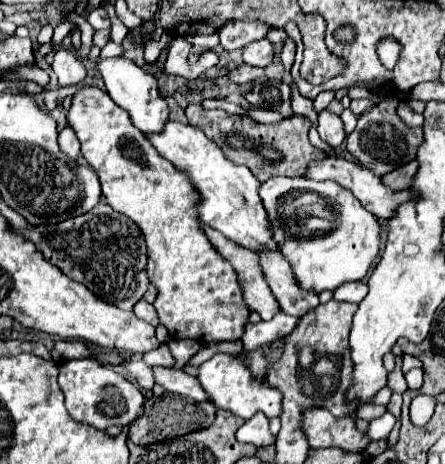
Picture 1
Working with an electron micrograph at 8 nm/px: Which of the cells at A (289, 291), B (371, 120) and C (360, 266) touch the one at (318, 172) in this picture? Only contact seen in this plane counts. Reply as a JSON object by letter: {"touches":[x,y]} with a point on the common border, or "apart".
{"A":"apart","B":{"touches":[367,167]},"C":{"touches":[347,190]}}

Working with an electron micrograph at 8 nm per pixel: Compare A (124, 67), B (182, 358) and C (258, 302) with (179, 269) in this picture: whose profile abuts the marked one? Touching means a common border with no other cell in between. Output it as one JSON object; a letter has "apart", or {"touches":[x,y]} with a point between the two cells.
{"A":{"touches":[126,111]},"B":{"touches":[186,338]},"C":{"touches":[228,263]}}

